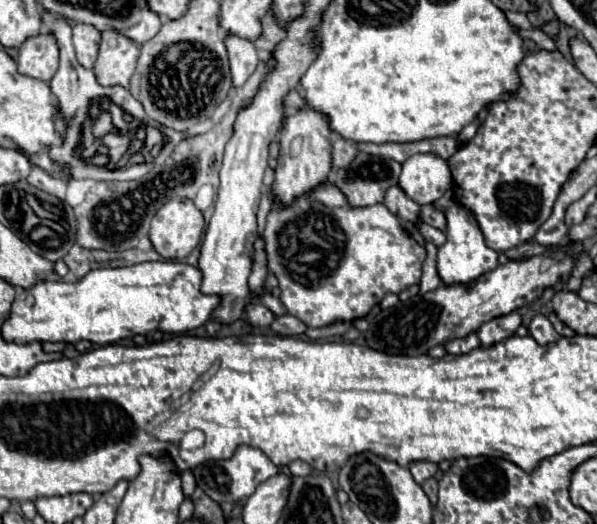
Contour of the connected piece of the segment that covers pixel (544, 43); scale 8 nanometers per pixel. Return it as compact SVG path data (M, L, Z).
M515 28L515 32L523 38L533 39L541 49L549 49L549 51L553 51L555 49L555 45L553 45L553 41L545 35L545 33L541 33L541 31L533 31L531 30L524 30Z

